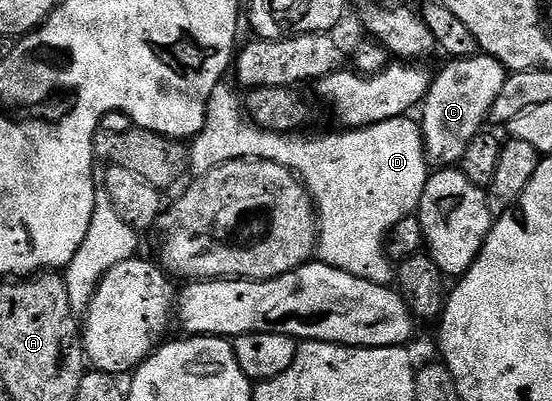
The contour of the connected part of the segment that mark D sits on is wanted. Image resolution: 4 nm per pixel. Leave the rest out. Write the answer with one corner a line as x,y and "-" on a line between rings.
222,82
215,86
215,90
211,90
203,130
198,136
193,137
188,149
188,167
192,171
194,168
194,173
200,174
232,160
266,160
291,170
305,185
315,205
316,259
347,274
355,274
355,278
388,285
391,280
391,261
385,254
385,237
389,235
393,225
398,224
405,216
414,215
420,209
425,183
431,175
431,164
425,154
420,123
409,116
400,116
366,128
341,130
338,131
338,136
301,136
305,134
265,132
262,128
250,124
243,115
242,97
237,97
233,93
234,85
230,84

